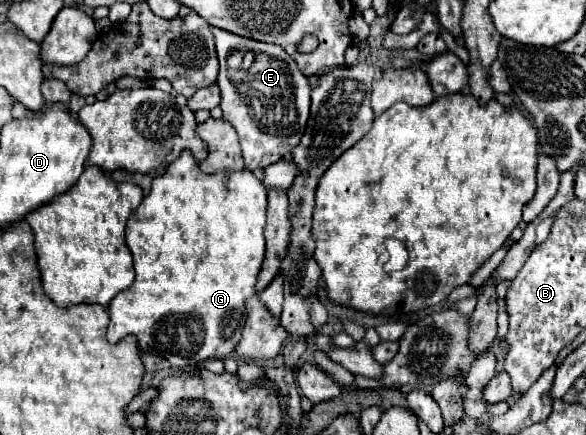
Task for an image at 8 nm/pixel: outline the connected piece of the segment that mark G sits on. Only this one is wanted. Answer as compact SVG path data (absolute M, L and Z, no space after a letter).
M183 152L173 164L167 166L165 174L155 176L151 184L151 192L141 200L141 204L135 208L131 218L127 220L127 246L133 256L133 266L135 266L135 282L131 288L123 290L117 294L107 312L109 312L109 328L107 328L107 340L117 344L117 340L123 340L127 334L137 336L139 350L141 352L155 352L161 354L169 360L173 368L187 368L187 366L197 366L201 360L207 358L225 358L229 356L235 346L241 340L241 332L245 326L245 300L249 296L255 296L255 282L257 274L261 270L263 258L265 258L265 238L263 238L263 228L265 228L265 208L267 208L267 190L265 186L249 172L219 172L219 174L203 174L197 160L193 158L191 152Z

